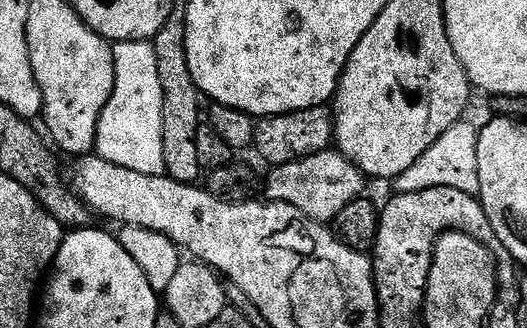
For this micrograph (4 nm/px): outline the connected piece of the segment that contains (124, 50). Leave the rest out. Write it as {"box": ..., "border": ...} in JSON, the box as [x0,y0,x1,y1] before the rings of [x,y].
{"box":[95,41,167,175],"border":[[[125,41],[114,44],[115,84],[111,100],[99,118],[95,151],[105,161],[146,175],[167,175],[163,140],[163,94],[157,73],[154,42]]]}

